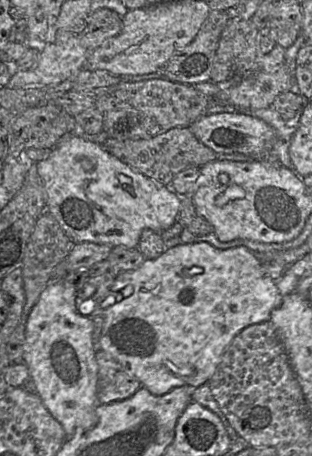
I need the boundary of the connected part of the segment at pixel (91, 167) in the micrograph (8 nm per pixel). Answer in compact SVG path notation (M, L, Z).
M66 134L52 149L48 158L36 163L46 192L46 211L58 221L75 244L93 242L111 247L137 248L144 229L161 234L177 221L181 196L171 186L160 184L133 169L96 142Z

